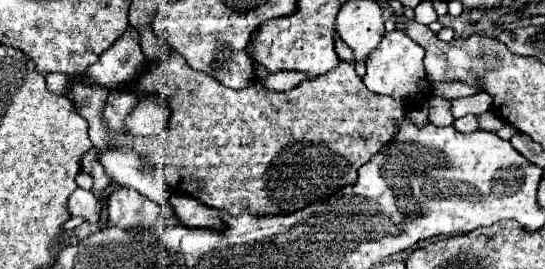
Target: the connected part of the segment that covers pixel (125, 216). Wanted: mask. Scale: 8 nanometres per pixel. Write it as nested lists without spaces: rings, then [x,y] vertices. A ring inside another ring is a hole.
[[[119,187],[107,199],[107,213],[111,225],[123,229],[131,229],[131,227],[149,229],[153,221],[157,221],[161,215],[167,215],[169,211],[165,211],[163,207],[159,207],[157,203],[153,203],[135,189]]]

